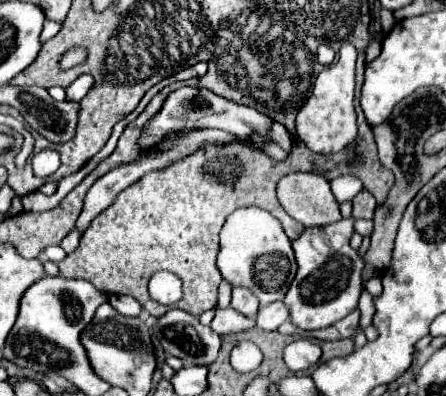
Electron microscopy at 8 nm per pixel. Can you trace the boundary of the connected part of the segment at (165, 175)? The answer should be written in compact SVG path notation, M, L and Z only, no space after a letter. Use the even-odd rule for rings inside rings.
M235 143L207 145L204 148L204 169L187 169L187 161L181 161L165 171L145 175L119 193L115 203L93 219L75 253L59 263L61 275L65 279L91 281L99 291L109 295L139 297L153 317L163 317L173 307L151 301L147 283L153 273L171 271L183 281L183 297L177 301L179 305L175 309L185 309L193 315L213 309L217 303L217 287L221 283L221 273L215 265L219 231L233 211L255 205L275 215L291 241L303 233L303 225L291 219L277 201L275 185L281 177L271 177L271 171L279 171L279 163L271 161L261 151L253 153L245 147L237 151L237 157L230 158L230 147L235 147ZM216 160L223 165L210 165ZM227 165L233 169L231 179L211 174ZM235 177L241 181L235 181Z

